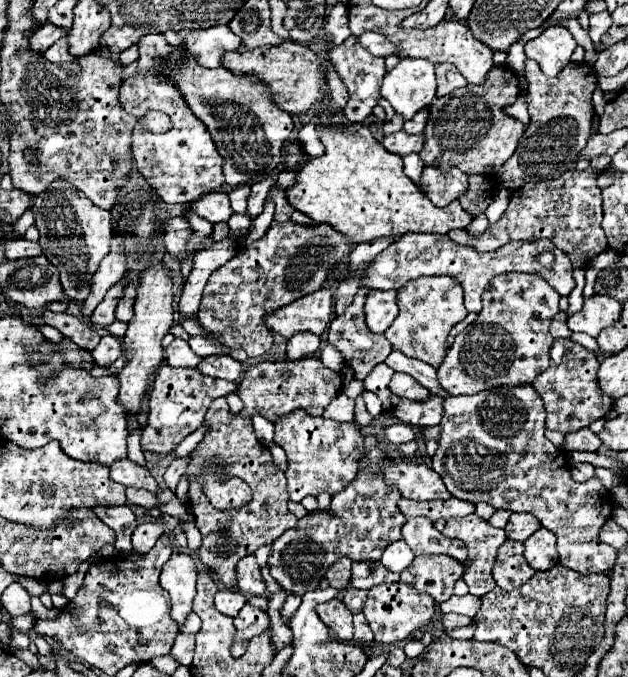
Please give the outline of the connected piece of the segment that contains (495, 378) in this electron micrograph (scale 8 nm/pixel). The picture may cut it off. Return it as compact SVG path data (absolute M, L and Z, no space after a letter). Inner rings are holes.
M506 272L496 276L490 286L482 294L482 312L478 318L456 336L454 344L450 346L444 362L438 368L438 380L440 386L452 394L478 394L482 390L498 388L498 386L524 386L532 384L532 380L548 368L548 350L554 342L550 334L550 320L558 312L558 292L552 290L552 286L538 274L518 274L518 272Z

